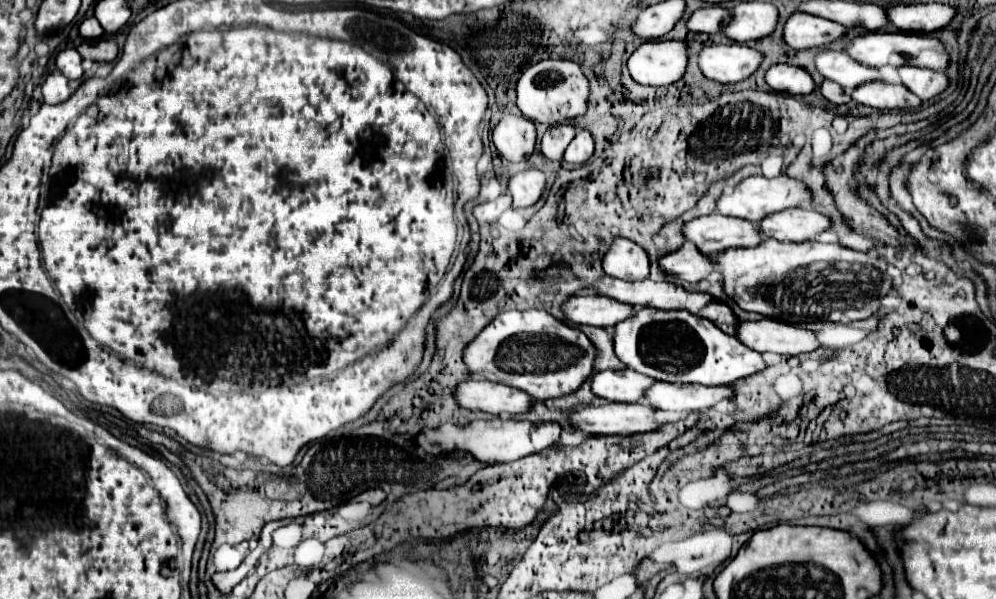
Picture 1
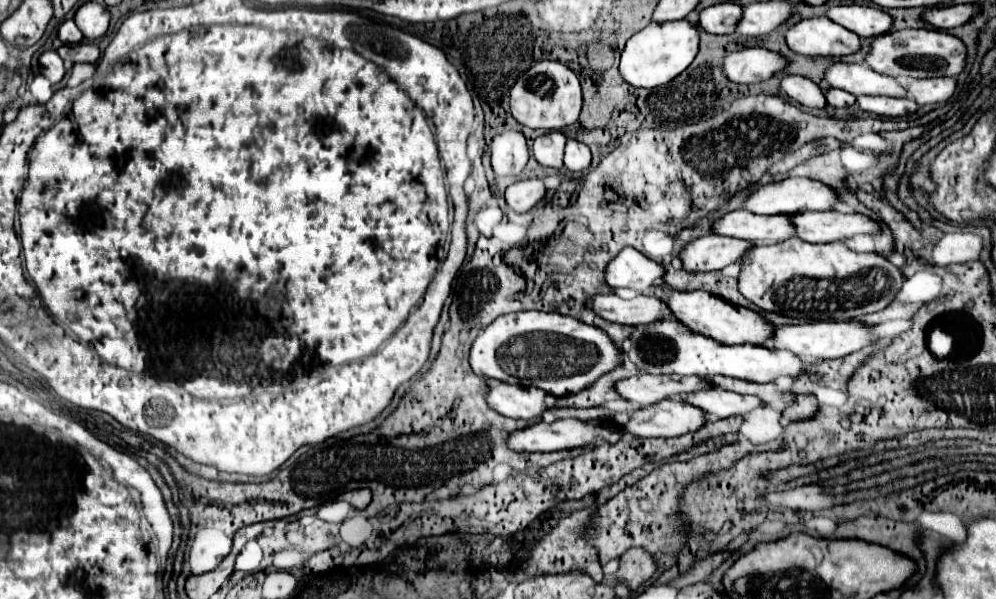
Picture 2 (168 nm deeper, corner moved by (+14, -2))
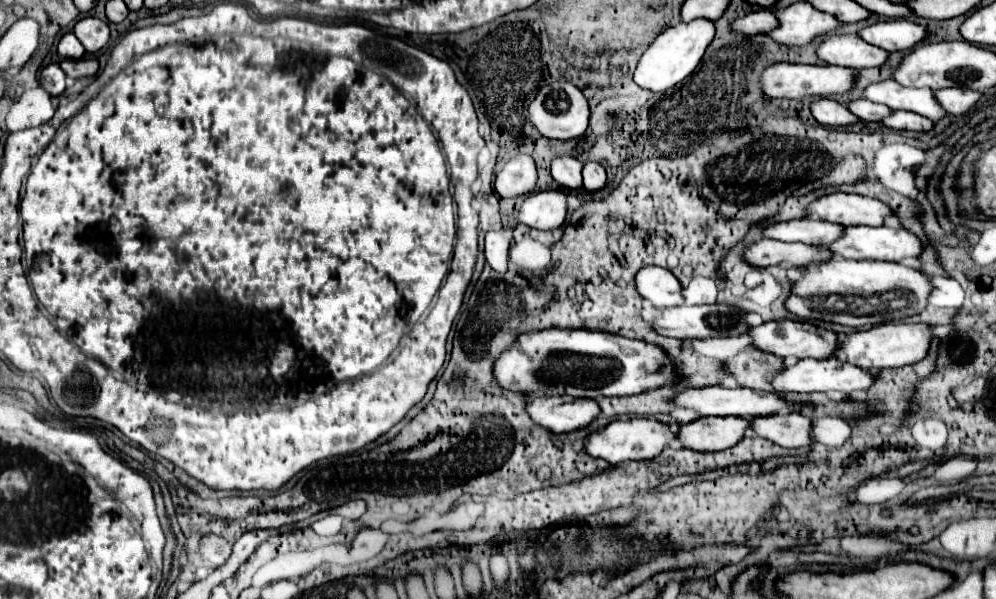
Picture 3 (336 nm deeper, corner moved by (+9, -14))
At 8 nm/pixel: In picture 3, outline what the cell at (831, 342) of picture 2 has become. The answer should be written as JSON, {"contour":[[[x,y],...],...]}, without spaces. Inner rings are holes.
{"contour":[[[886,322],[874,326],[870,330],[858,330],[854,334],[842,336],[842,348],[838,348],[836,358],[842,362],[856,364],[868,370],[882,370],[882,368],[900,368],[906,364],[916,364],[926,358],[932,340],[932,326],[918,322],[918,324],[904,324],[904,322]]]}

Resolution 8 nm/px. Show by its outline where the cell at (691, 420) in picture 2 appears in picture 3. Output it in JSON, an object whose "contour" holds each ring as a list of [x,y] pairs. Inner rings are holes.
{"contour":[[[706,416],[692,424],[680,426],[678,438],[686,448],[700,452],[718,452],[726,450],[750,428],[750,420],[738,416]]]}

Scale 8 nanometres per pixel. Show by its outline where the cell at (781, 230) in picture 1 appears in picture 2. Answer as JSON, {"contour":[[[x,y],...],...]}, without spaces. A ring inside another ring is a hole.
{"contour":[[[835,210],[801,212],[801,216],[791,216],[791,220],[795,236],[805,242],[835,242],[855,234],[875,234],[879,230],[879,224],[869,216],[841,214]]]}

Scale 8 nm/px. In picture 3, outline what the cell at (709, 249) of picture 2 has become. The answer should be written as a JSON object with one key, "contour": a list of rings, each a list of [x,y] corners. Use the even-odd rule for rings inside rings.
{"contour":[[[760,238],[750,244],[744,252],[744,258],[754,266],[772,266],[772,264],[790,264],[790,266],[810,266],[820,260],[830,260],[832,252],[820,246],[808,244],[786,244],[780,240]]]}

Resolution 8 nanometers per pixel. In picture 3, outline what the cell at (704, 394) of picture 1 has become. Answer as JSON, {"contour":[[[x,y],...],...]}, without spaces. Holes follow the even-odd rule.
{"contour":[[[802,414],[754,418],[752,430],[782,448],[804,448],[812,444],[812,420]]]}

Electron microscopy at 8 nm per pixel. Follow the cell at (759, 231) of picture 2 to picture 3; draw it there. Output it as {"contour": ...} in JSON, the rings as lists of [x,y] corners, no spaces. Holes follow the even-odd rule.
{"contour":[[[790,220],[790,222],[778,222],[764,230],[766,238],[782,240],[782,242],[804,242],[804,244],[830,244],[830,240],[836,240],[842,236],[842,224],[830,224],[828,220]]]}

